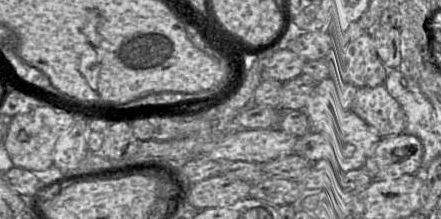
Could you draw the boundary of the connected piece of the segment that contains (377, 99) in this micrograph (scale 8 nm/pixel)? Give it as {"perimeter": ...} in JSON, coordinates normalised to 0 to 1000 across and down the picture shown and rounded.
{"perimeter":[[[871,388],[812,402],[796,502],[864,626],[918,603],[918,516]]]}

